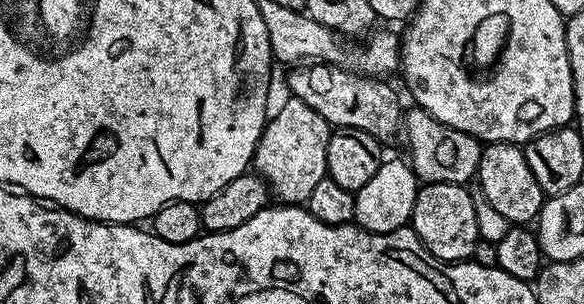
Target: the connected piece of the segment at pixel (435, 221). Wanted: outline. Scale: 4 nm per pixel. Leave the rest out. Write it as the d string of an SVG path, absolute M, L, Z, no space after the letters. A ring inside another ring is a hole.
M443 182L420 186L409 226L434 259L442 263L461 263L474 256L475 247L481 242L477 233L475 199L466 191L466 186Z

